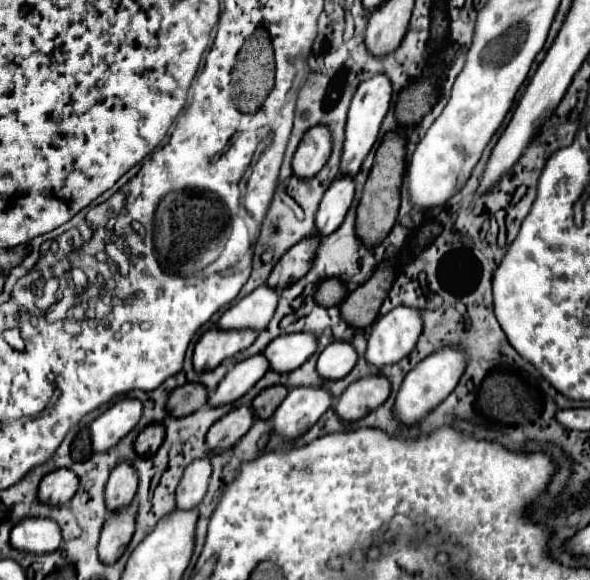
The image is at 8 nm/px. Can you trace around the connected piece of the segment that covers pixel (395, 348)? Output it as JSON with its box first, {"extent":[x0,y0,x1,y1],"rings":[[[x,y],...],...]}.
{"extent":[366,305,422,367],"rings":[[[398,305],[374,323],[366,351],[368,363],[376,367],[398,363],[416,347],[422,329],[420,309]]]}

